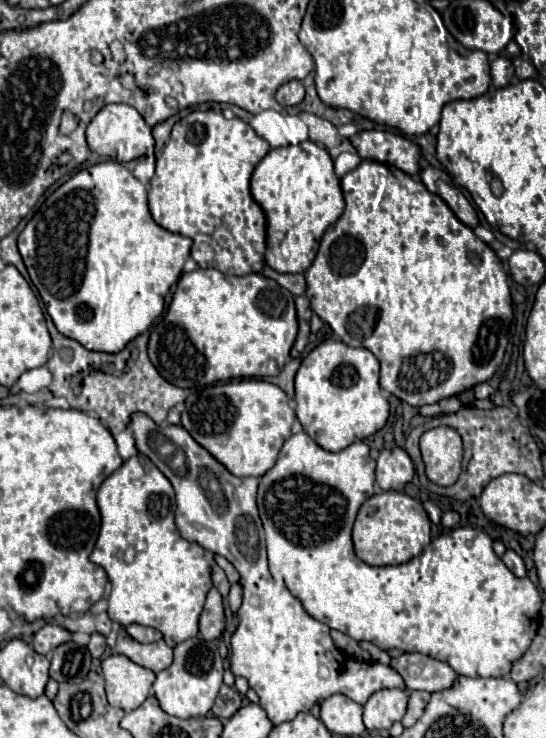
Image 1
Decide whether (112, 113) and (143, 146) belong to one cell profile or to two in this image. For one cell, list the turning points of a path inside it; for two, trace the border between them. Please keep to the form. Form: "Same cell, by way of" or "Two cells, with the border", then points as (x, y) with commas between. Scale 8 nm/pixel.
Same cell, by way of (124, 134)

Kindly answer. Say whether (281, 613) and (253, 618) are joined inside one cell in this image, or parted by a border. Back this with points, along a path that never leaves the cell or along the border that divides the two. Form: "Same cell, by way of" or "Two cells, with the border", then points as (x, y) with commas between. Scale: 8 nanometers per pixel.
Same cell, by way of (266, 614)

